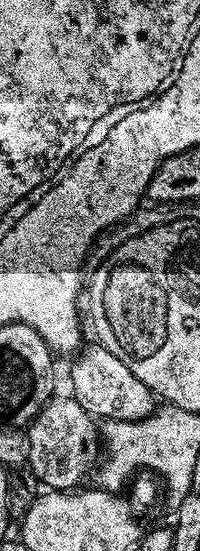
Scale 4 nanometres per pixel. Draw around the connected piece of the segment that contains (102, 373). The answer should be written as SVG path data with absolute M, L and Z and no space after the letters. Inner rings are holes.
M91 342L76 356L72 364L72 388L70 394L97 421L105 420L146 420L154 411L152 391L125 364L114 358L110 350L106 350L98 342Z

